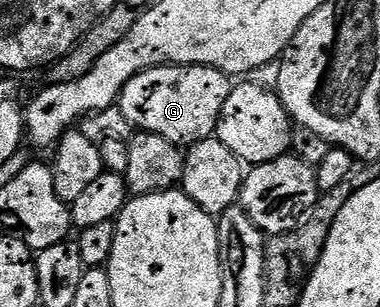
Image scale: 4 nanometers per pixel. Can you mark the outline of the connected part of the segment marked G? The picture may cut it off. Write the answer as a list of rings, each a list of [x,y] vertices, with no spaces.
[[[170,65],[150,67],[127,81],[121,91],[119,108],[133,129],[158,135],[178,145],[192,145],[214,138],[223,105],[231,90],[230,76],[214,67]]]

